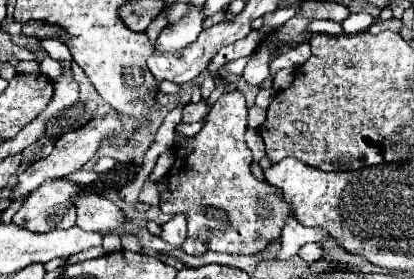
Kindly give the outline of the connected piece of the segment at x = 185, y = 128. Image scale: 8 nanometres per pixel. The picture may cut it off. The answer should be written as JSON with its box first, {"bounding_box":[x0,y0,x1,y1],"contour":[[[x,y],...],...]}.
{"bounding_box":[176,116,207,137],"contour":[[[207,116],[203,118],[201,122],[192,123],[192,124],[181,122],[176,126],[176,130],[177,132],[186,135],[187,137],[194,136],[195,134],[197,134],[197,132],[199,132],[199,130],[201,130],[203,124],[205,123],[206,118]]]}

